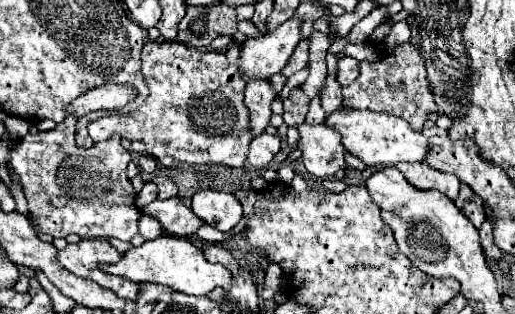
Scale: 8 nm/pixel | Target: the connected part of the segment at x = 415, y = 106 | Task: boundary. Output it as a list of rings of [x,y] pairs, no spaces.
[[[411,43],[399,45],[393,53],[385,53],[379,63],[363,61],[359,77],[343,87],[343,105],[349,109],[369,109],[403,117],[415,131],[421,131],[427,117],[437,111],[437,103],[427,87],[423,59]]]

